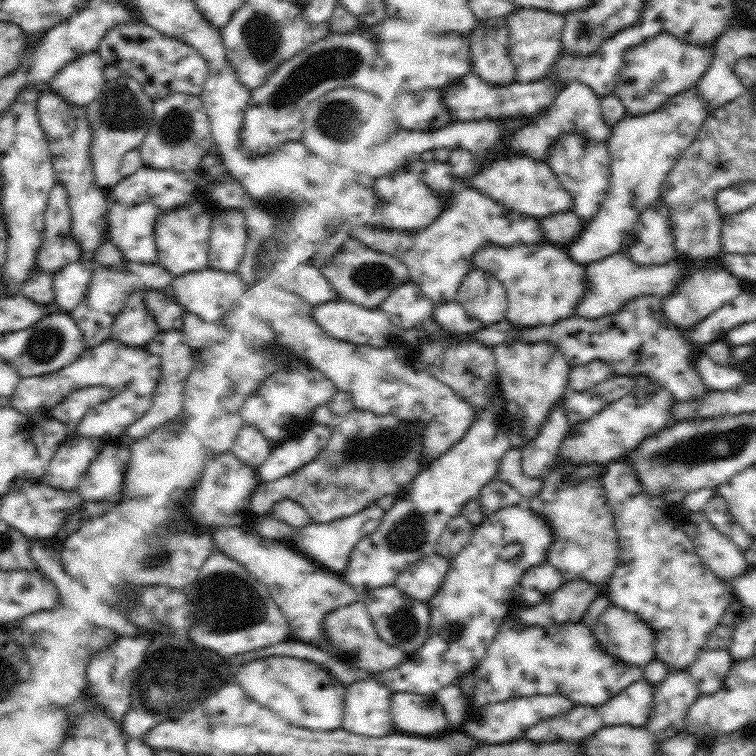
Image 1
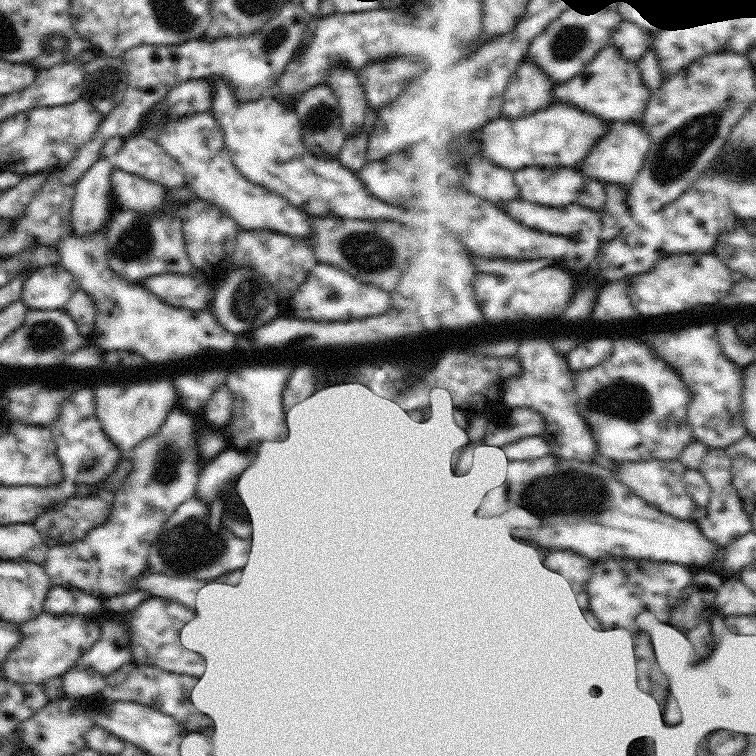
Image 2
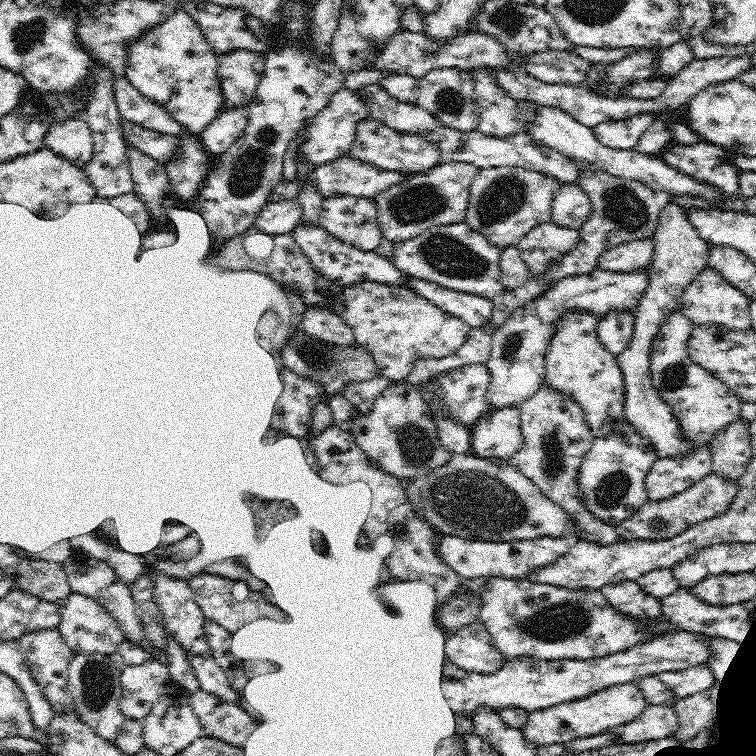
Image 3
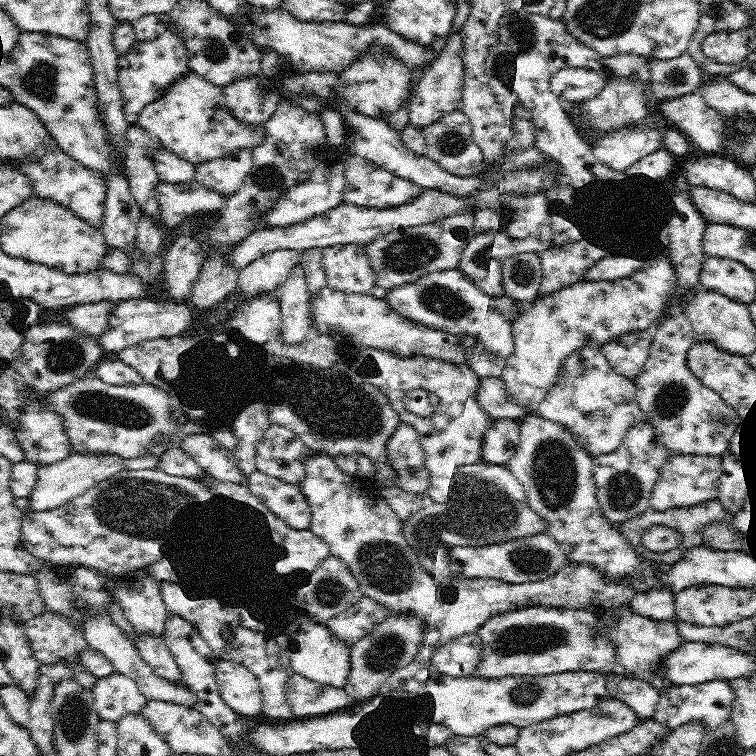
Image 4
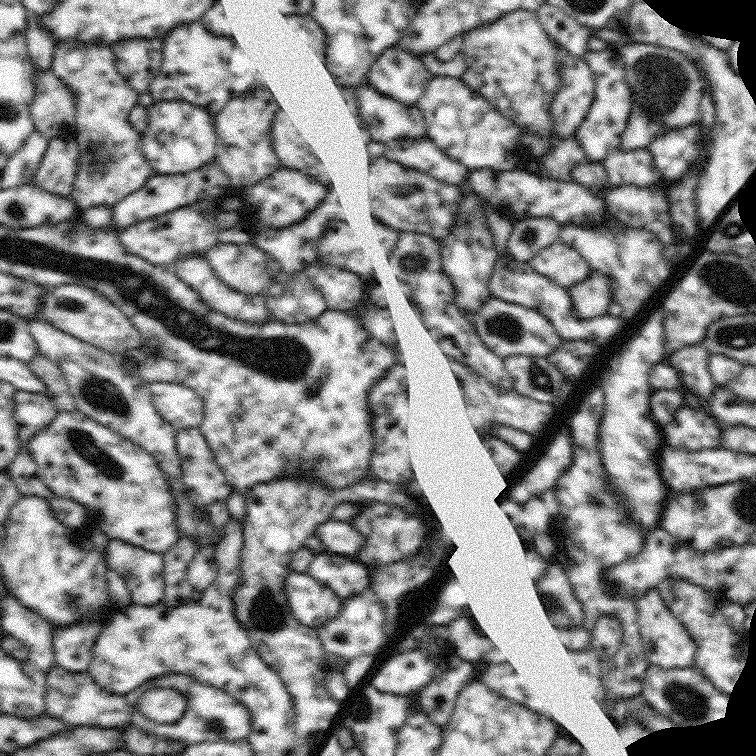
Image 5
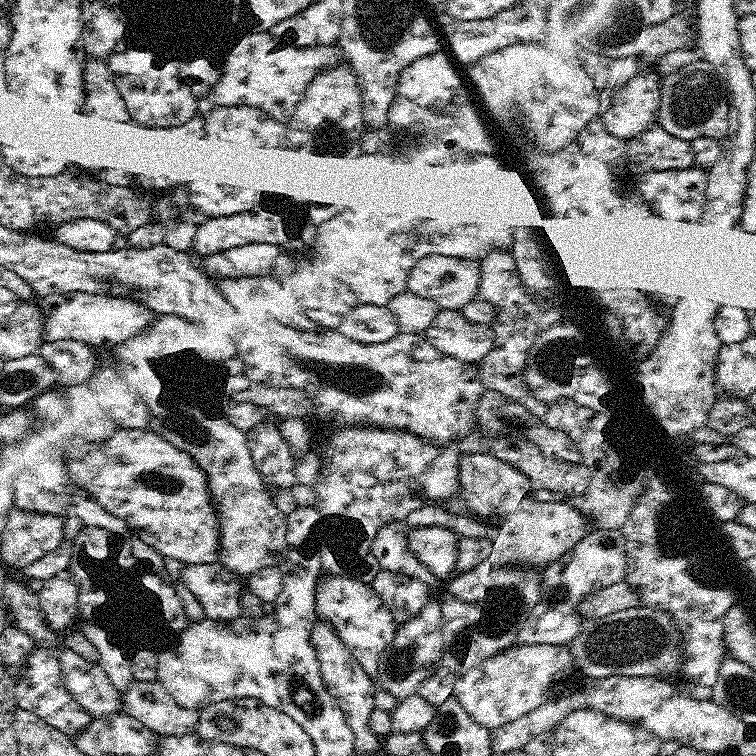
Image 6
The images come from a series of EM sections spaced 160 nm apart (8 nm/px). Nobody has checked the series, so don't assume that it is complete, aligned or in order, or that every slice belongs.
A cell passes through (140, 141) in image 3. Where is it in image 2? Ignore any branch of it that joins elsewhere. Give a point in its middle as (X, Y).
(583, 225)

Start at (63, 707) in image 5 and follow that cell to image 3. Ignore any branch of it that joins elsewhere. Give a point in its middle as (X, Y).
(143, 685)

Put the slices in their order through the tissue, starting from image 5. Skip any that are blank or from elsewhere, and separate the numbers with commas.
5, 6, 1, 2, 4, 3

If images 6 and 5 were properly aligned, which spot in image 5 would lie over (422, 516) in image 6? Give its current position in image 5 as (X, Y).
(346, 508)

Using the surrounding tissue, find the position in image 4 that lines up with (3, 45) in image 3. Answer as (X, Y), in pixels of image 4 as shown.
(10, 83)

